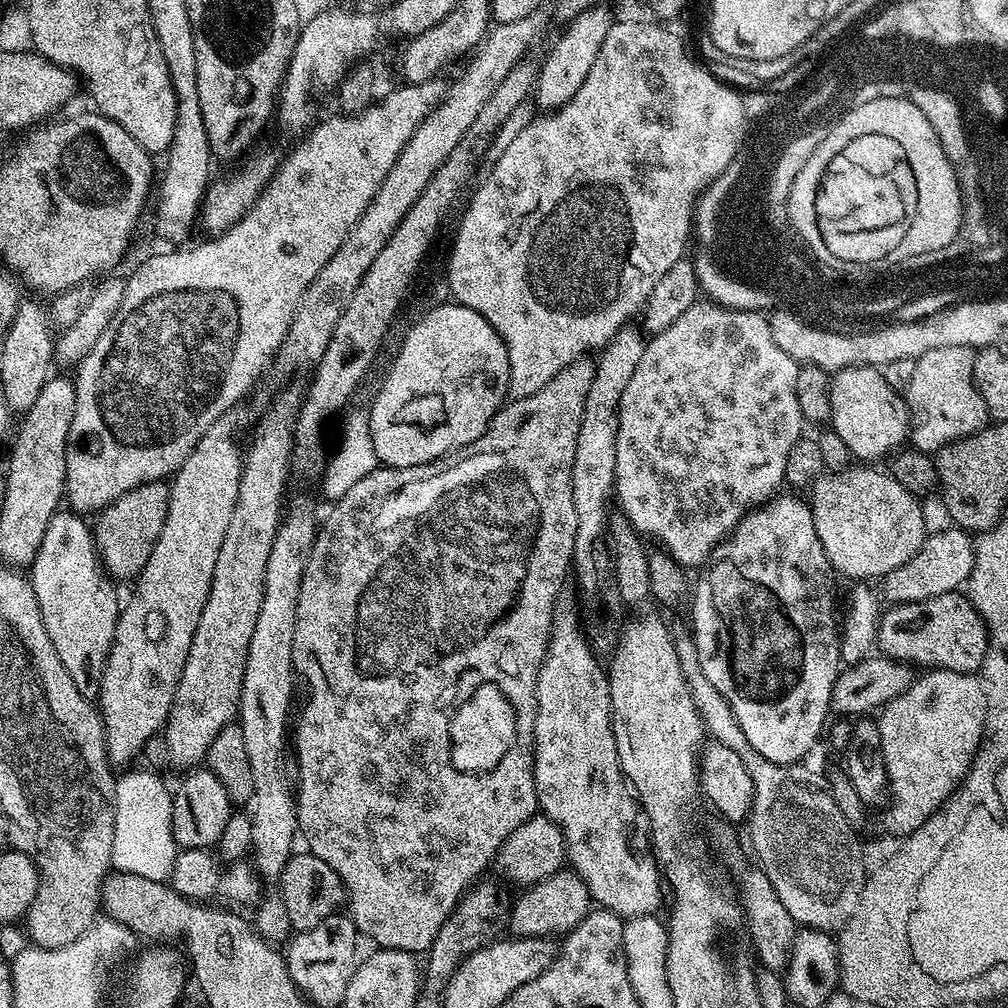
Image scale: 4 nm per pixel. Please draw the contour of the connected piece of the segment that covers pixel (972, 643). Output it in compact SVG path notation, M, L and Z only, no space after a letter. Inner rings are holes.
M957 590L938 594L938 598L926 598L922 602L906 602L885 607L876 628L875 647L878 649L879 655L899 660L909 666L921 664L921 669L924 670L957 672L971 676L979 673L982 662L986 658L988 628L967 595L963 591Z

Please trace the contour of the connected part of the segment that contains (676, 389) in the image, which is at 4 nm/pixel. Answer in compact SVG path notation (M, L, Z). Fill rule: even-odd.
M697 302L694 306L690 306L690 310L686 310L686 314L682 314L682 318L678 318L678 322L674 322L674 326L666 326L666 330L655 333L645 343L644 353L638 362L638 370L634 370L634 378L630 378L630 382L626 385L626 390L622 390L622 402L618 406L618 442L616 443L616 486L614 489L614 500L615 503L620 503L619 511L631 522L632 529L649 541L651 541L650 539L657 540L660 543L657 545L685 569L691 570L691 568L696 567L696 569L699 569L711 557L712 551L733 532L738 526L738 522L747 512L751 512L752 509L759 508L760 505L768 503L773 496L777 495L786 484L786 464L790 450L793 450L795 444L801 440L802 433L804 432L802 430L806 428L806 421L798 404L798 394L795 393L800 367L801 365L798 361L790 358L790 354L786 354L786 350L782 350L779 348L778 342L774 342L772 332L768 329L767 319L756 310L737 310L735 308L724 308L715 302Z

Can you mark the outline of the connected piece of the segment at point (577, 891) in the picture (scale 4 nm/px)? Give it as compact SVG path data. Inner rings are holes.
M561 870L542 882L525 887L520 897L515 897L510 908L512 916L511 935L516 938L526 936L547 936L560 938L572 931L582 918L586 918L594 901L588 893L586 882L576 872Z

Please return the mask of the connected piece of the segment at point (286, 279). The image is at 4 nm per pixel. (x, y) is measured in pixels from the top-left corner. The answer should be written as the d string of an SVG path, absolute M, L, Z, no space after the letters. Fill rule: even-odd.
M437 78L435 80L427 80L421 84L404 84L393 90L389 96L381 95L379 99L373 102L365 112L359 114L335 114L329 120L324 120L320 125L317 123L315 126L307 129L304 141L289 154L288 157L279 161L278 167L272 177L269 180L268 185L264 188L264 193L256 199L254 206L246 213L242 219L236 223L230 230L221 232L219 236L215 238L205 239L205 244L196 244L193 248L184 248L188 246L180 246L177 252L160 252L157 256L152 256L136 273L131 277L130 275L126 280L126 294L122 294L122 306L118 306L118 314L114 314L114 318L110 318L110 326L106 326L106 330L102 330L102 338L98 338L98 342L94 342L94 346L90 350L90 354L86 354L86 358L75 369L76 376L74 375L74 383L76 386L76 405L74 406L74 422L70 422L70 434L68 435L68 453L66 454L66 482L64 483L64 490L66 493L66 504L71 511L77 514L91 514L99 513L101 510L113 504L119 496L126 494L130 490L134 490L139 484L149 484L155 480L161 482L167 481L180 467L182 462L186 462L186 458L194 450L194 446L198 446L198 438L202 438L202 434L206 434L206 430L210 430L210 426L214 426L214 422L218 418L222 418L222 414L226 414L226 410L237 407L241 403L240 400L244 394L251 390L256 383L260 380L260 375L268 368L268 363L271 365L276 359L276 353L280 351L280 347L284 345L284 339L286 334L290 330L292 325L292 319L294 314L298 310L300 305L300 299L302 294L306 294L306 290L310 286L310 282L314 282L314 278L318 278L318 274L322 270L322 266L326 266L326 262L330 262L330 258L334 258L334 254L338 254L338 248L342 246L342 242L346 242L346 238L350 234L350 230L358 222L358 218L366 210L366 206L370 206L370 202L374 198L374 194L378 194L378 186L382 186L382 182L386 178L386 174L390 174L390 170L394 166L394 162L398 162L398 154L402 154L404 149L404 143L409 140L414 134L414 130L418 130L418 126L421 122L427 118L440 105L440 101L443 100L446 91L446 84L443 79Z

